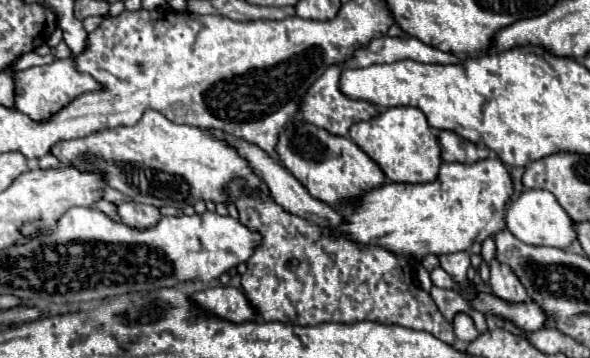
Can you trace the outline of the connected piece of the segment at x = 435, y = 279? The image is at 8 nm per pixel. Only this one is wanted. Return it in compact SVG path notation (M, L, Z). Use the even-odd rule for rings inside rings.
M434 267L434 269L430 271L430 279L432 279L432 283L434 283L436 287L442 287L442 289L452 289L452 291L462 291L462 289L466 289L466 285L458 285L442 267Z

